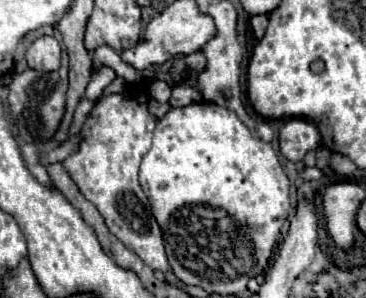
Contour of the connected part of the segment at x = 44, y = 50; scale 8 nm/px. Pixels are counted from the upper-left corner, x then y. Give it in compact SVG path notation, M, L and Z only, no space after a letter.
M41 36L27 50L29 68L37 72L59 70L59 58L61 58L61 46L55 36Z

